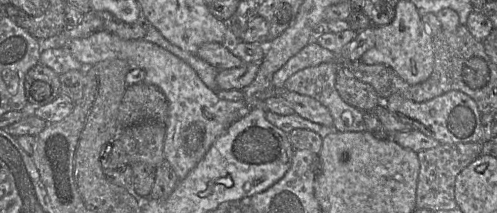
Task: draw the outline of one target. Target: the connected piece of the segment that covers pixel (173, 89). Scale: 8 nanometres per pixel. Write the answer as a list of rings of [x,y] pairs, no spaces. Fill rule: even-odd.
[[[100,30],[88,37],[73,39],[61,48],[66,48],[84,67],[107,60],[121,59],[129,64],[130,69],[140,68],[145,71],[143,82],[158,87],[168,101],[164,159],[174,170],[179,181],[201,161],[216,139],[232,123],[249,113],[249,107],[244,100],[220,99],[185,61],[144,39],[123,40],[112,32]]]

